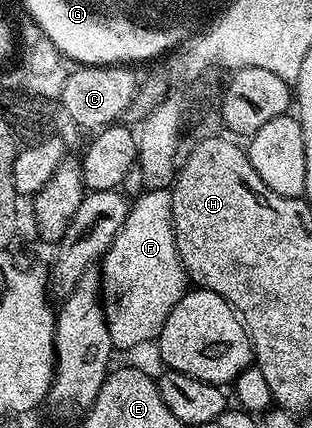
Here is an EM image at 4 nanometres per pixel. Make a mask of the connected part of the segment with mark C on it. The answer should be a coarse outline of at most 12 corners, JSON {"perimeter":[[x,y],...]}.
{"perimeter":[[80,65],[57,102],[98,132],[120,121],[137,93],[130,65]]}

